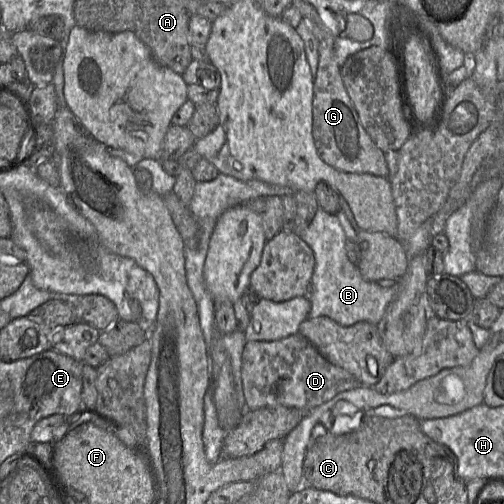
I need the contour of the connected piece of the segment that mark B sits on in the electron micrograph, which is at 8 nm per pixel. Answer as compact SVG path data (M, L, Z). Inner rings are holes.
M318 207L311 224L298 236L313 251L315 267L310 285L314 288L311 309L308 318L328 317L341 326L352 326L358 322L379 323L387 307L398 294L398 281L391 287L379 286L376 282L364 279L356 265L352 264L346 252L346 236L336 215L325 212Z

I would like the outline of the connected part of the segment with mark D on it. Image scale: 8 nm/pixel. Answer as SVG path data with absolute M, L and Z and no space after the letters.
M301 334L275 341L247 341L241 377L246 409L285 406L310 411L340 392L362 386L348 371L330 363Z

